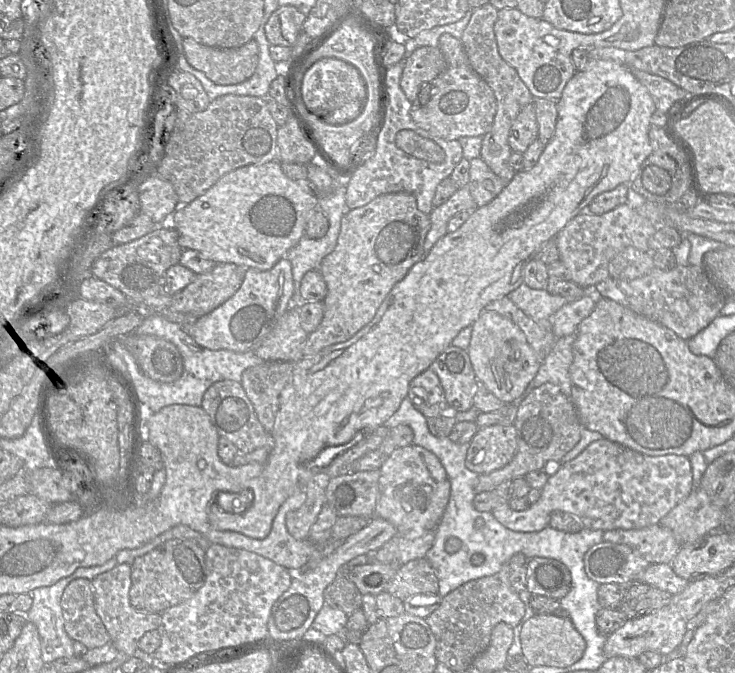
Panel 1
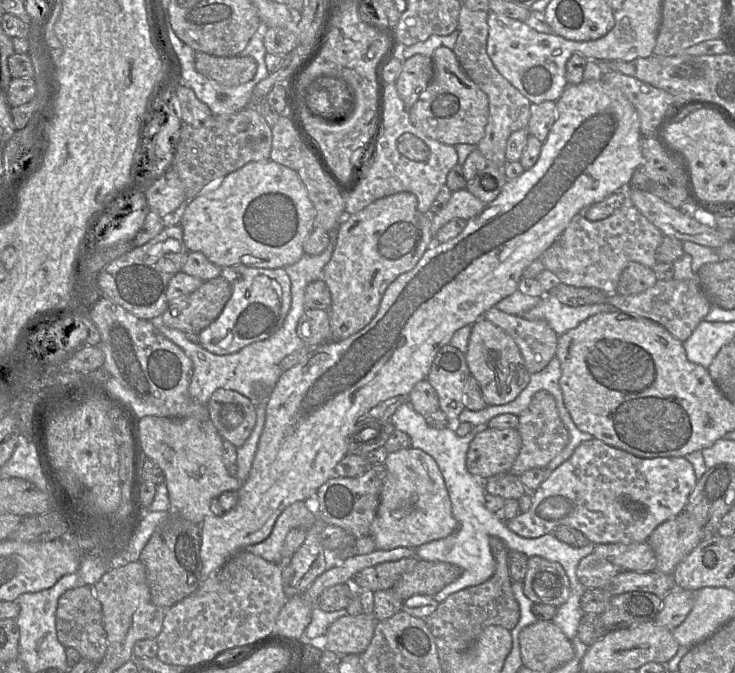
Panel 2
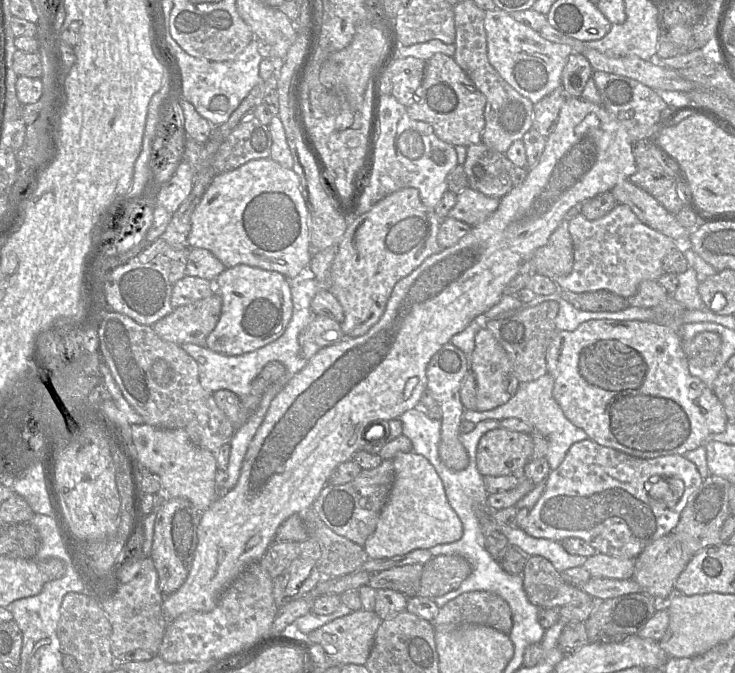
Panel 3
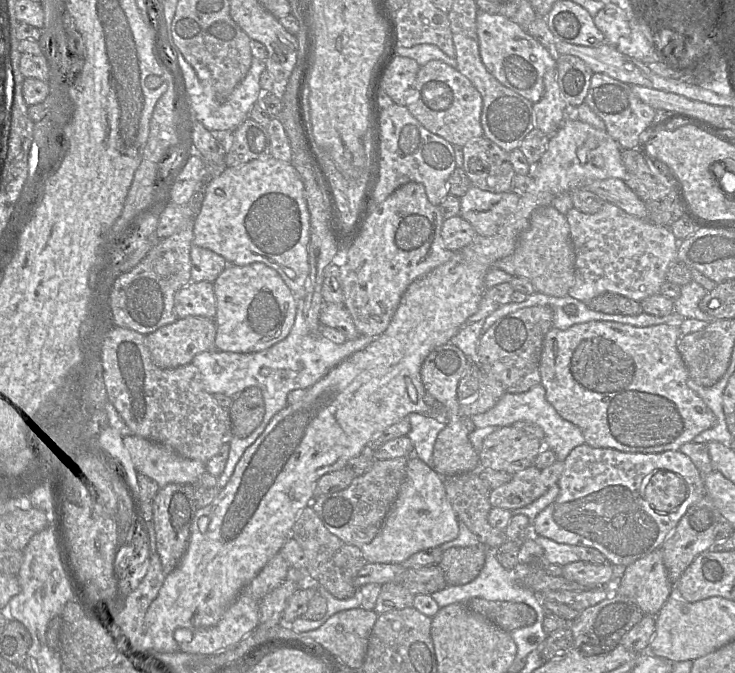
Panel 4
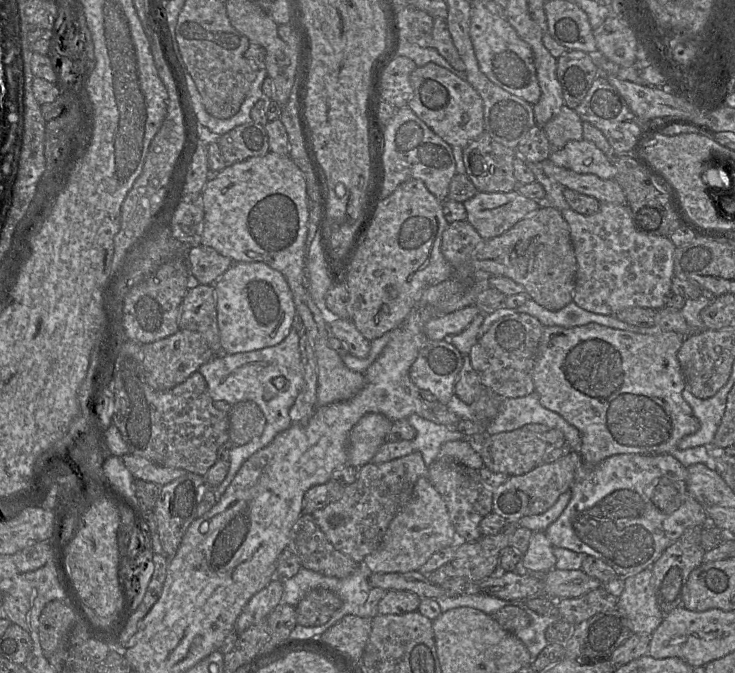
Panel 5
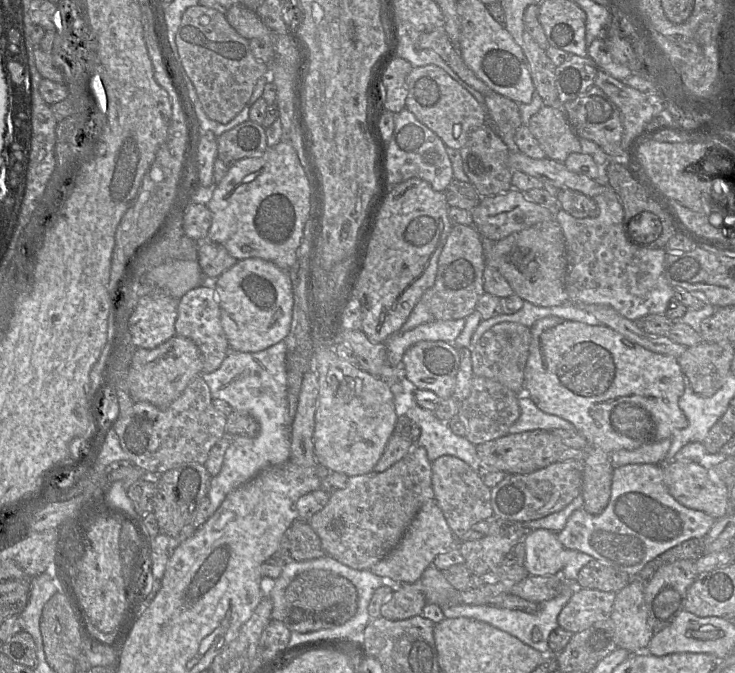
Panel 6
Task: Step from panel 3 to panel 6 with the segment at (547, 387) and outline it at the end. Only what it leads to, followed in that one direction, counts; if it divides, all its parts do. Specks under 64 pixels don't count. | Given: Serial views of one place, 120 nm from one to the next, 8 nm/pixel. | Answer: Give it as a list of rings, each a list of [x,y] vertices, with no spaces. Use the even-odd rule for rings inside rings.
[[[518,395],[518,402],[520,407],[520,416],[510,427],[509,434],[529,430],[551,429],[576,431],[575,426],[571,422],[539,409],[528,395]]]

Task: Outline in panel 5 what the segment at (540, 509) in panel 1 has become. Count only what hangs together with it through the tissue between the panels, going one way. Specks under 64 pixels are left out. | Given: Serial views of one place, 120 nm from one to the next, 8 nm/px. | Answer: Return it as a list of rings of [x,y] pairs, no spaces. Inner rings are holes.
[[[617,454],[610,456],[595,466],[581,464],[570,489],[571,499],[556,521],[544,532],[553,546],[566,548],[577,553],[598,558],[614,569],[620,577],[636,575],[651,568],[661,554],[691,527],[705,527],[709,518],[702,505],[687,489],[687,467],[672,454],[639,455]],[[670,479],[676,486],[681,504],[671,514],[661,511],[653,503],[656,480]]]

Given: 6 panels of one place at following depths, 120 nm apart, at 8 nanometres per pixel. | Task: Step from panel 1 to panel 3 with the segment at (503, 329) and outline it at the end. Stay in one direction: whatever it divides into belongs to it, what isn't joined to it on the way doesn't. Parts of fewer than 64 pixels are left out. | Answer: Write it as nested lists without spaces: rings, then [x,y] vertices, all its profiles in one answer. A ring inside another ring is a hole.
[[[487,327],[481,328],[476,334],[475,347],[471,355],[471,371],[477,384],[477,411],[487,411],[505,404],[514,396],[521,384],[514,373],[509,356]]]

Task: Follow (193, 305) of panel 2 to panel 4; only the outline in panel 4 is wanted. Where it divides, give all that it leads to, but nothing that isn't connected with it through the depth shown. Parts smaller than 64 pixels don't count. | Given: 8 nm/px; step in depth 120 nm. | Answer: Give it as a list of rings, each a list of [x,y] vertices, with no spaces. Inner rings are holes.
[[[188,316],[182,319],[178,318],[174,322],[147,334],[146,346],[156,366],[163,369],[177,368],[191,363],[193,357],[200,352],[217,349],[214,346],[215,335],[215,319],[204,316]]]

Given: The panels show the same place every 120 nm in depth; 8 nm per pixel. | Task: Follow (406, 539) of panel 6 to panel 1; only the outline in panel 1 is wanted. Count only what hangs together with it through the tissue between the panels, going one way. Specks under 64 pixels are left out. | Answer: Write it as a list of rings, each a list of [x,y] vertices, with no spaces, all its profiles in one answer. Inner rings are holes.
[[[411,444],[396,448],[380,468],[379,497],[375,516],[385,519],[397,529],[397,535],[414,539],[436,529],[450,499],[450,481],[439,459],[422,446]]]

